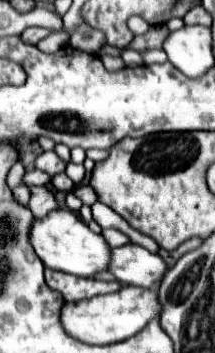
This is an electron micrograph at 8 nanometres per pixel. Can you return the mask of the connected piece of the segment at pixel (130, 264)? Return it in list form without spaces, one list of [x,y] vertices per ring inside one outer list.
[[[135,243],[113,249],[109,265],[109,271],[119,283],[139,287],[159,285],[167,269],[167,263],[159,255],[153,255]]]

